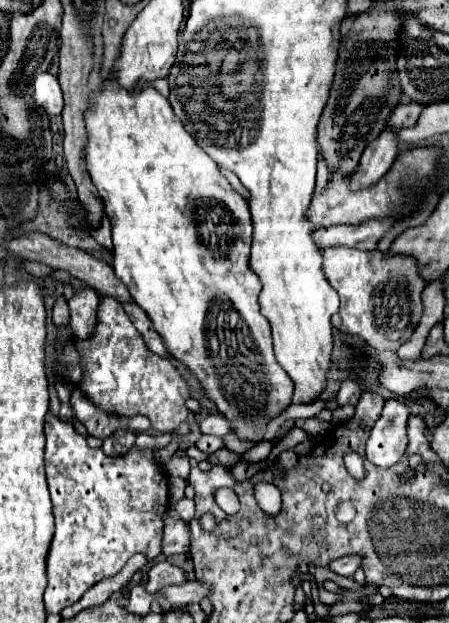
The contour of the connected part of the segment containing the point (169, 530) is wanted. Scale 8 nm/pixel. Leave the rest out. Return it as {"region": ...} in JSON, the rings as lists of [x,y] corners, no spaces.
{"region":[[[168,510],[164,516],[164,542],[162,554],[184,554],[188,552],[188,522],[184,522],[174,510]]]}

